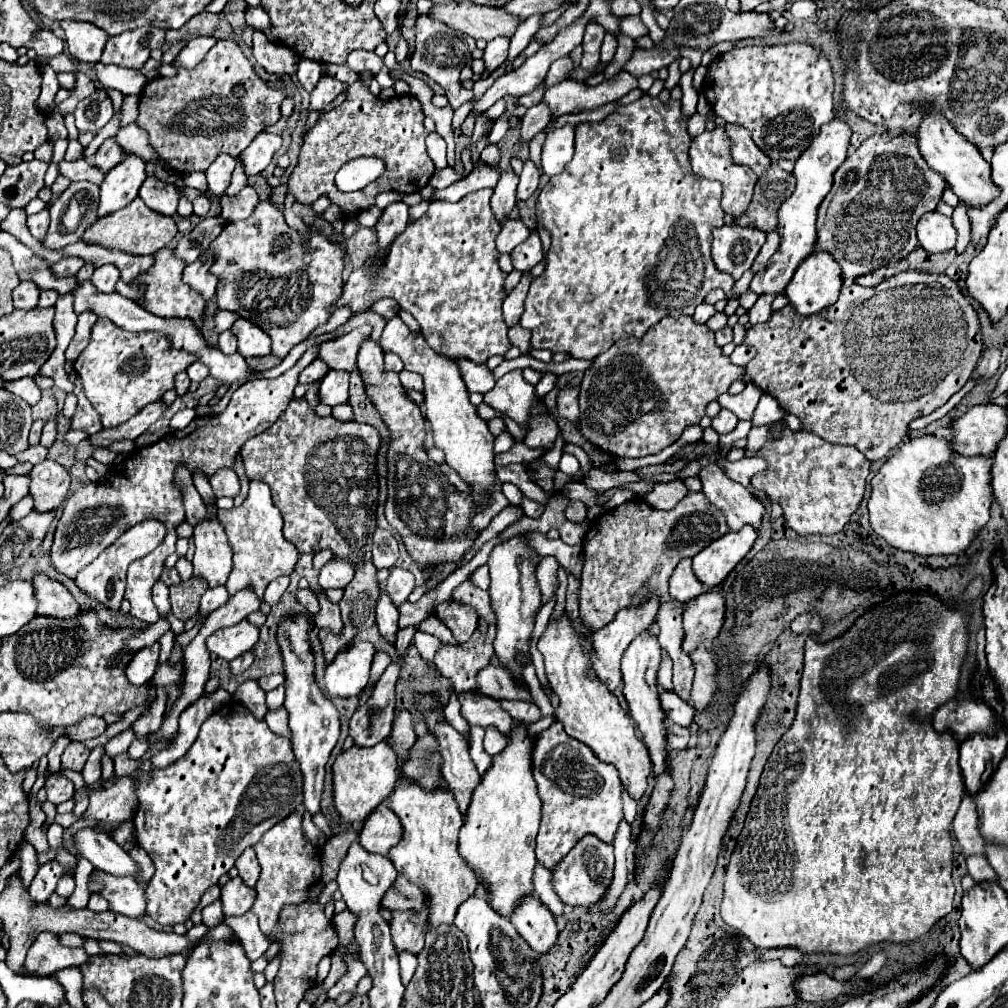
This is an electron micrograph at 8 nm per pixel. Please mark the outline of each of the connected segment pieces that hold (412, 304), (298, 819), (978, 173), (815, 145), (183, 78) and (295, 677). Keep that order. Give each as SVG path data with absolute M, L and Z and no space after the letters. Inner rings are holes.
M480 189L462 197L456 203L448 201L430 201L426 215L418 221L408 223L406 231L400 233L382 257L382 269L378 273L370 273L366 265L352 271L348 283L344 285L344 293L336 307L350 305L352 311L372 309L378 299L394 299L400 309L408 311L422 327L426 343L440 355L446 357L466 357L474 363L486 363L492 355L504 355L512 343L508 339L508 325L502 317L502 303L506 299L504 281L506 273L498 267L498 249L496 235L500 233L500 223L494 219L490 211L492 189Z
M298 811L290 813L286 821L274 825L262 835L262 841L254 845L258 855L258 863L262 867L260 879L256 883L258 897L251 907L252 913L258 917L259 927L264 934L270 933L278 923L282 905L300 905L308 899L308 891L314 883L320 881L320 853L304 839L302 835L302 815Z
M930 111L928 117L920 123L918 129L918 149L926 159L928 167L940 173L956 197L968 205L968 209L978 205L988 205L994 197L998 197L1000 189L990 179L990 163L986 163L976 145L966 141L948 121L936 111Z
M834 119L828 125L822 125L820 135L814 137L812 145L796 161L794 177L796 177L798 185L796 185L794 193L778 209L778 227L776 227L776 231L778 231L778 235L782 235L782 245L778 247L774 257L770 257L768 267L762 269L758 275L754 275L754 279L750 283L750 291L758 293L758 295L764 295L764 293L784 295L786 285L790 283L790 279L792 279L794 271L798 269L800 261L810 255L812 245L816 243L816 211L818 211L818 205L822 203L822 199L828 195L828 191L832 187L834 171L846 159L846 149L848 149L850 135L852 135L850 127L844 121Z
M228 39L218 41L194 69L178 67L176 77L150 81L140 95L140 115L136 121L148 131L154 151L176 173L186 175L206 171L220 153L238 157L260 131L280 119L280 103L284 97L284 91L270 89L260 79L242 47ZM236 83L246 87L244 99L232 95Z
M292 617L280 623L278 627L278 643L282 647L284 669L286 669L286 701L284 709L290 717L290 731L292 731L292 749L302 769L302 795L304 795L304 809L314 815L320 811L320 795L324 783L324 765L330 757L330 751L336 745L340 733L340 721L336 707L322 695L318 685L314 683L314 659L308 645L308 621L304 617Z

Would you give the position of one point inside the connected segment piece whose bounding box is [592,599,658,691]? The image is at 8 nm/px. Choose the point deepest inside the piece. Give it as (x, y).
(609, 643)

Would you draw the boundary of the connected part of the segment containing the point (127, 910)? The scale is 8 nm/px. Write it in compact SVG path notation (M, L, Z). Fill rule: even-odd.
M94 869L90 873L90 881L102 881L102 897L110 903L110 911L126 915L126 917L142 917L146 907L144 887L136 883L134 877L114 877Z

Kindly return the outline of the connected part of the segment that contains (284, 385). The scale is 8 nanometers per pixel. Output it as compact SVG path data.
M310 347L298 359L298 363L278 379L254 379L238 387L232 393L232 399L224 413L196 417L186 429L172 431L154 445L146 445L138 451L132 451L122 463L110 465L106 483L90 483L70 495L56 527L56 539L52 545L52 565L56 565L68 577L74 577L132 525L144 519L158 519L166 523L166 539L150 555L130 563L126 583L126 599L132 605L130 613L146 623L158 621L158 609L152 601L152 585L162 573L164 559L176 551L176 527L184 521L182 499L172 483L174 467L178 463L184 463L192 471L202 469L206 475L212 475L222 467L232 467L234 457L244 445L244 441L272 427L282 415L282 411L288 407L294 397L292 393L298 383L298 375L310 361L316 359L316 349L318 347Z

